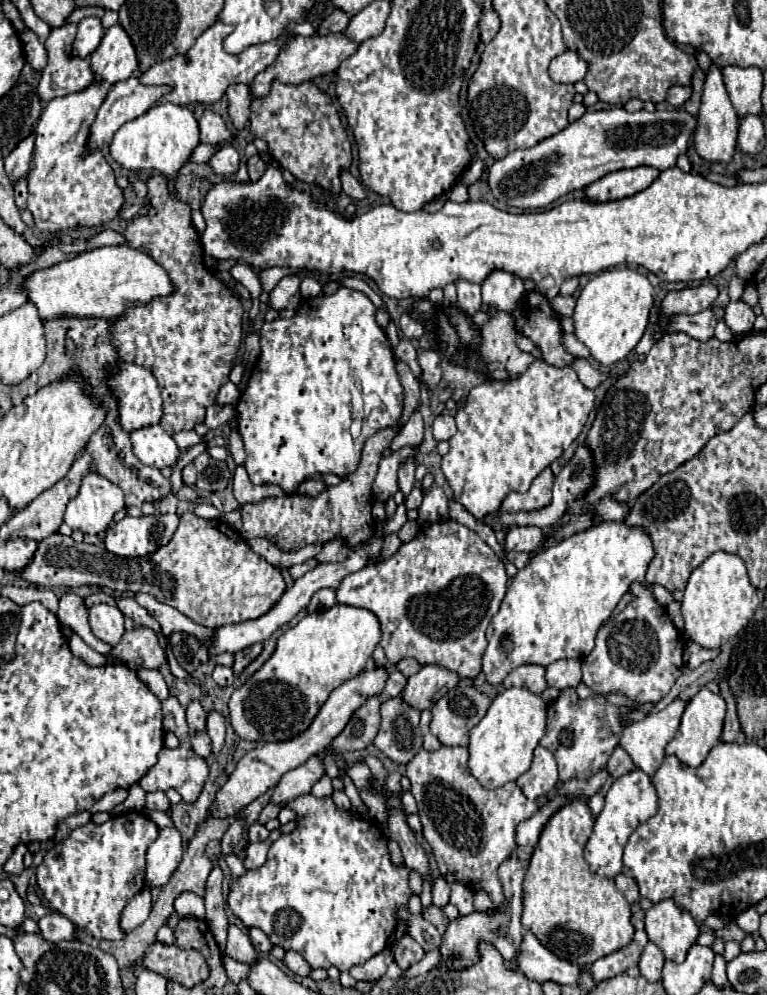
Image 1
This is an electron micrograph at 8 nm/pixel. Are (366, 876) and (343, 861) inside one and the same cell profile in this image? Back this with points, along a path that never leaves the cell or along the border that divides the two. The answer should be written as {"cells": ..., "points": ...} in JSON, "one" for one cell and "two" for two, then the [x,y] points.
{"cells":"one","points":[[355,866],[341,866]]}

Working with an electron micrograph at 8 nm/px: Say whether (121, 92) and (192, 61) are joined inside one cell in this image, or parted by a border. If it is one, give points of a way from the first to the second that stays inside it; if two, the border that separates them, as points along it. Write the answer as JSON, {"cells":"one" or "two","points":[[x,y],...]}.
{"cells":"two","points":[[137,74],[139,80],[143,84],[146,84],[147,86],[166,84],[174,87],[174,90],[171,93],[165,94],[156,103],[156,105]]}

